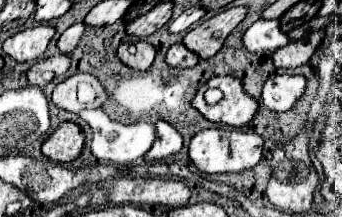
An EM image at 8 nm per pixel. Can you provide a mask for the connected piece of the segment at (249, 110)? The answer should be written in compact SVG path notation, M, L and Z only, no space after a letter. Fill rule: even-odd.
M212 77L192 99L192 105L212 123L230 125L230 127L244 127L248 125L254 115L258 113L258 101L250 97L244 89L240 79L236 77ZM216 87L224 93L222 101L216 105L208 105L204 101L204 91Z

